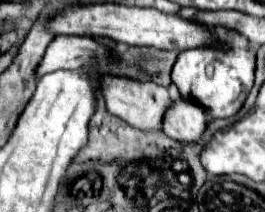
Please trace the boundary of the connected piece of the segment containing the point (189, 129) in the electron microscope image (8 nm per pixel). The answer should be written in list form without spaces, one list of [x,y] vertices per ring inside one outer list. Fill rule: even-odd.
[[[174,96],[174,106],[164,118],[164,134],[178,140],[180,144],[196,144],[208,124],[206,112],[180,96]]]

